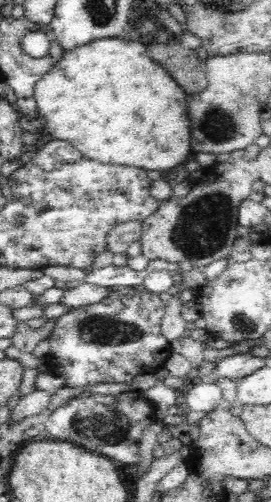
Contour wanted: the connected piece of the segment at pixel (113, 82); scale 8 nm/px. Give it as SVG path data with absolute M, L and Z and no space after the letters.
M117 38L91 40L63 51L61 60L36 83L33 96L46 121L45 136L70 142L85 158L159 172L177 171L194 155L191 148L186 95L163 65L151 59L140 41Z

